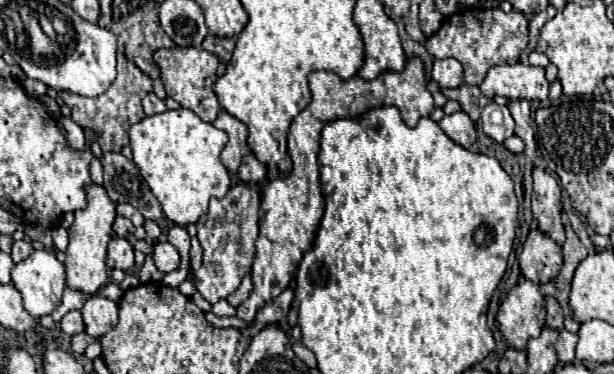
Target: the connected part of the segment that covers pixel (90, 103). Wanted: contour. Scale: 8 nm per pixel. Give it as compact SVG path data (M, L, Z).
M122 53L117 54L117 76L112 82L112 86L94 98L88 96L80 96L74 92L60 92L60 98L64 100L66 106L70 106L72 110L72 120L82 126L82 128L90 128L90 130L98 130L98 144L102 150L112 150L112 152L120 152L122 146L128 146L128 128L136 122L140 122L144 118L144 110L140 100L152 92L152 80L138 70L138 66L134 62L130 62Z

